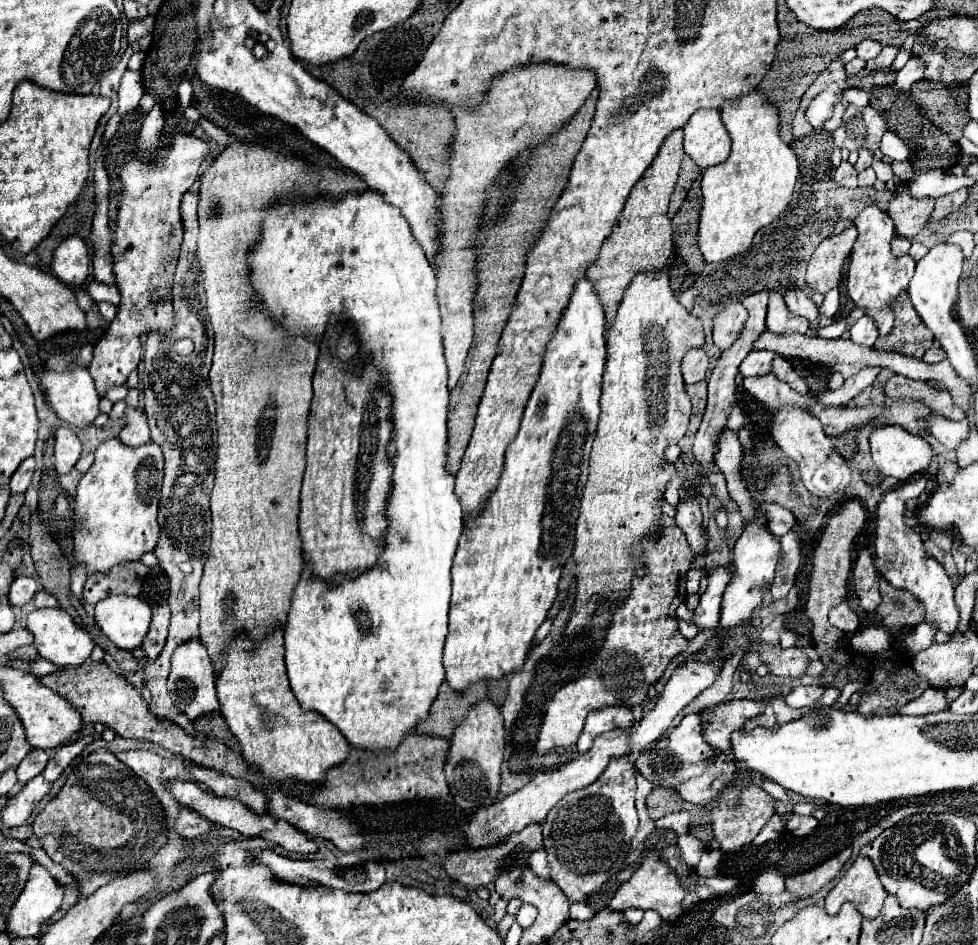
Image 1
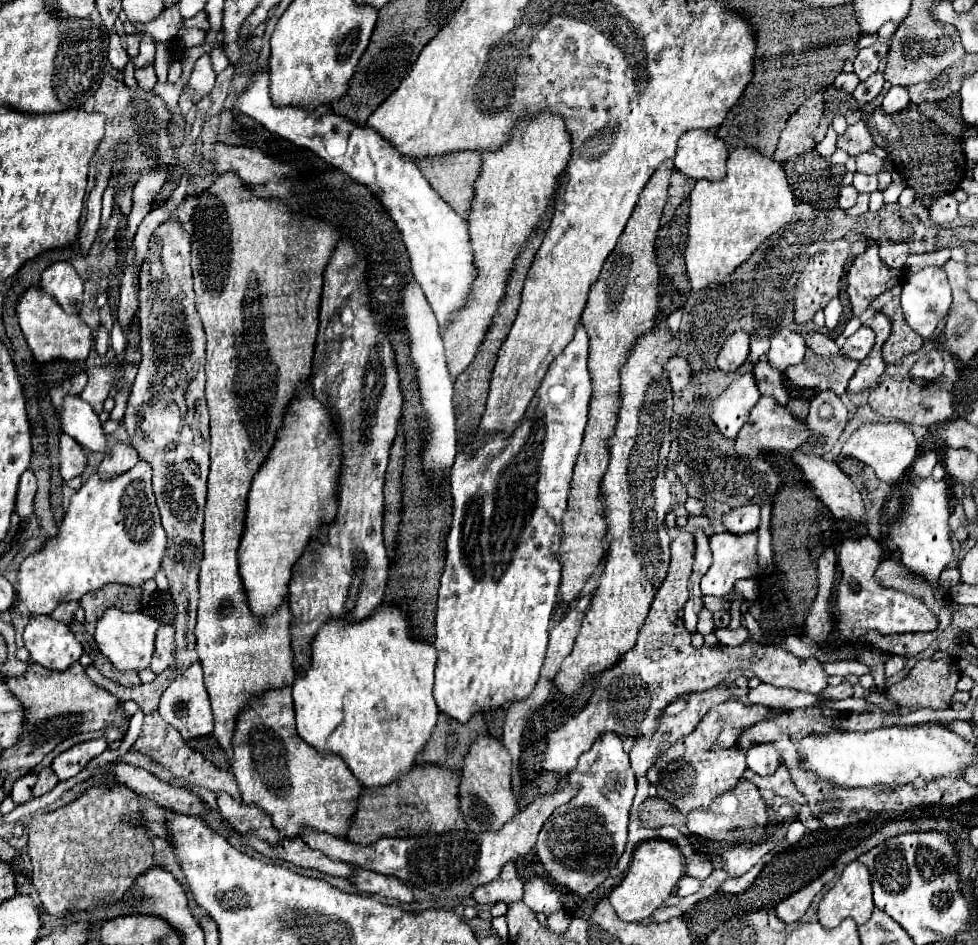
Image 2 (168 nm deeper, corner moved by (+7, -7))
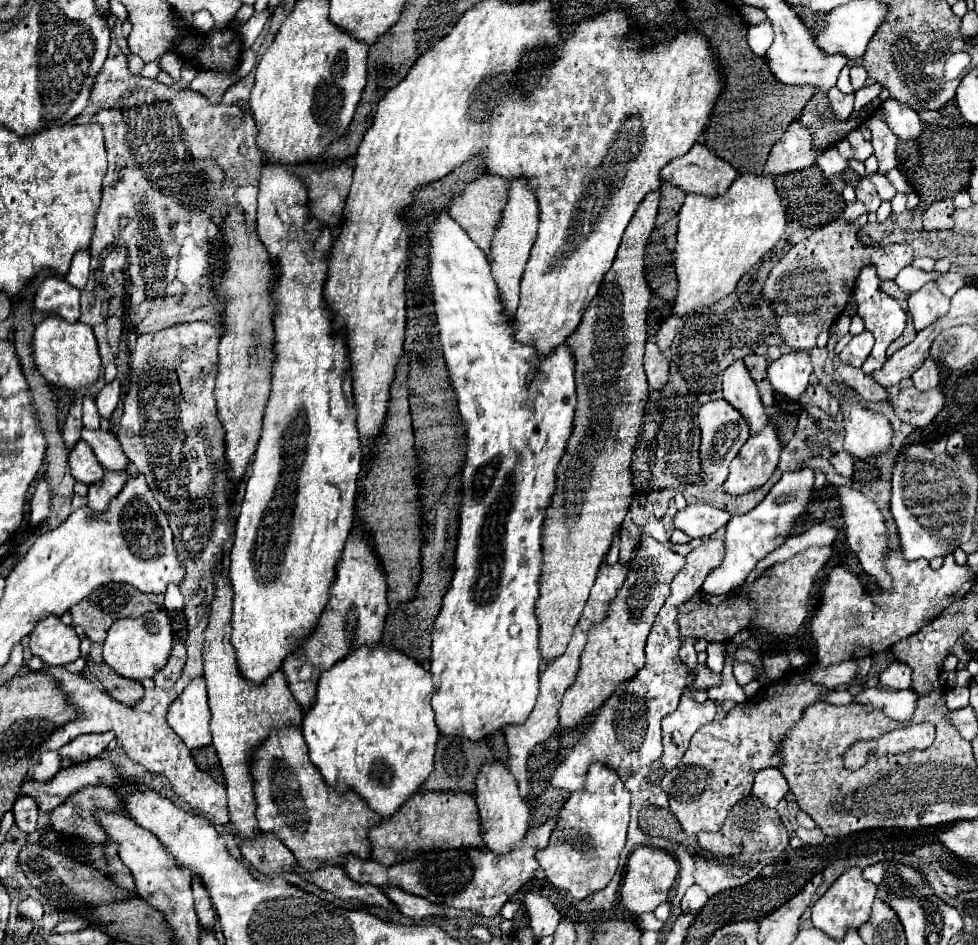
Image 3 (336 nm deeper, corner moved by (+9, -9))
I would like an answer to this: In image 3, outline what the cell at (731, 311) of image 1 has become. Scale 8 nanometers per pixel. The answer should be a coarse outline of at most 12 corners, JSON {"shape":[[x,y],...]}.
{"shape":[[742,360],[724,370],[728,400],[752,434],[768,422],[756,384]]}

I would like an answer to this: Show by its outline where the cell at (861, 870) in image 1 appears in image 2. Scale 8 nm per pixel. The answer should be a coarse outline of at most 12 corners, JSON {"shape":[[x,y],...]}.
{"shape":[[850,862],[818,906],[824,928],[868,922],[870,872]]}

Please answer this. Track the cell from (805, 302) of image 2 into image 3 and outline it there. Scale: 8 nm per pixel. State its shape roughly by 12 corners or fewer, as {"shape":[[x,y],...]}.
{"shape":[[866,216],[794,244],[762,294],[794,350],[816,346],[862,266],[894,280],[908,244],[860,244]]}

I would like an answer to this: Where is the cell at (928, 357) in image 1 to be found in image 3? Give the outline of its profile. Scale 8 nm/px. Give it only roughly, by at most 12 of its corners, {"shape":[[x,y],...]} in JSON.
{"shape":[[932,358],[912,374],[918,390],[938,386],[938,364]]}

